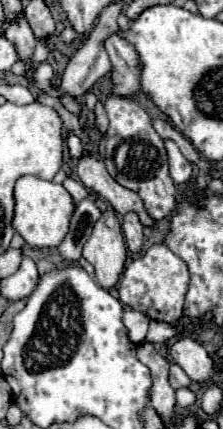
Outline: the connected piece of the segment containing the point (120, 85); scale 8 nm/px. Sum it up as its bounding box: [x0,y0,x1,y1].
[105,33,139,97]

